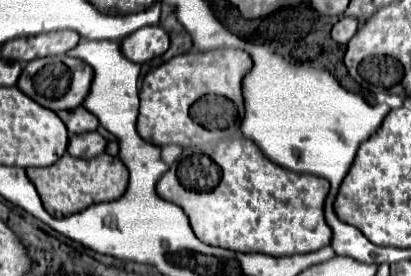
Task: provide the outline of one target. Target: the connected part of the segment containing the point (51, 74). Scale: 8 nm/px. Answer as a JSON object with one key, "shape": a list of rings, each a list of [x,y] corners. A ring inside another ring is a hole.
{"shape":[[[61,54],[61,56],[47,56],[47,58],[31,60],[23,68],[17,86],[27,96],[31,96],[37,104],[57,112],[57,110],[71,110],[71,108],[81,106],[85,96],[89,94],[91,80],[93,80],[93,70],[85,62]]]}

